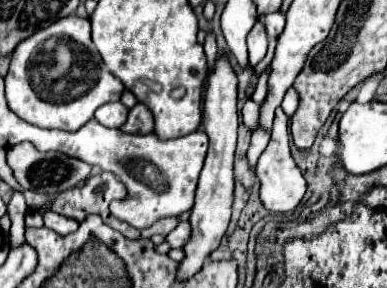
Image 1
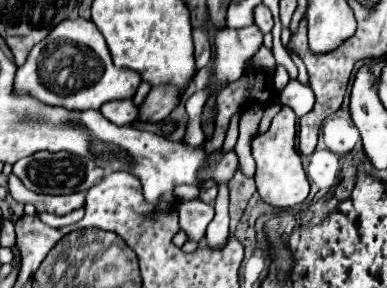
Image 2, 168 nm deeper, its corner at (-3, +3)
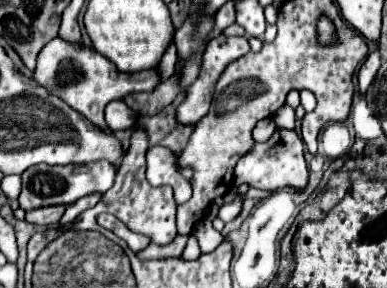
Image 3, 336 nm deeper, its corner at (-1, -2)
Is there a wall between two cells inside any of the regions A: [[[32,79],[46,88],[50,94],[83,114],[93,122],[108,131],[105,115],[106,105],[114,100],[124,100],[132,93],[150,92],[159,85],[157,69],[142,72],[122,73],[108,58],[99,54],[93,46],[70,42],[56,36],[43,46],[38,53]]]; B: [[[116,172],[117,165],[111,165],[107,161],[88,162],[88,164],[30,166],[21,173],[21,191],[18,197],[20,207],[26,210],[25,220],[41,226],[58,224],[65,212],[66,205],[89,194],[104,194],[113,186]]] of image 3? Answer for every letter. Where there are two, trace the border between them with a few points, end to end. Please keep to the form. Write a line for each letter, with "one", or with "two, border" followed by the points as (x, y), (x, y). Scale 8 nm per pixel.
A: one
B: two, border (65, 205), (52, 204), (33, 207), (26, 211)

